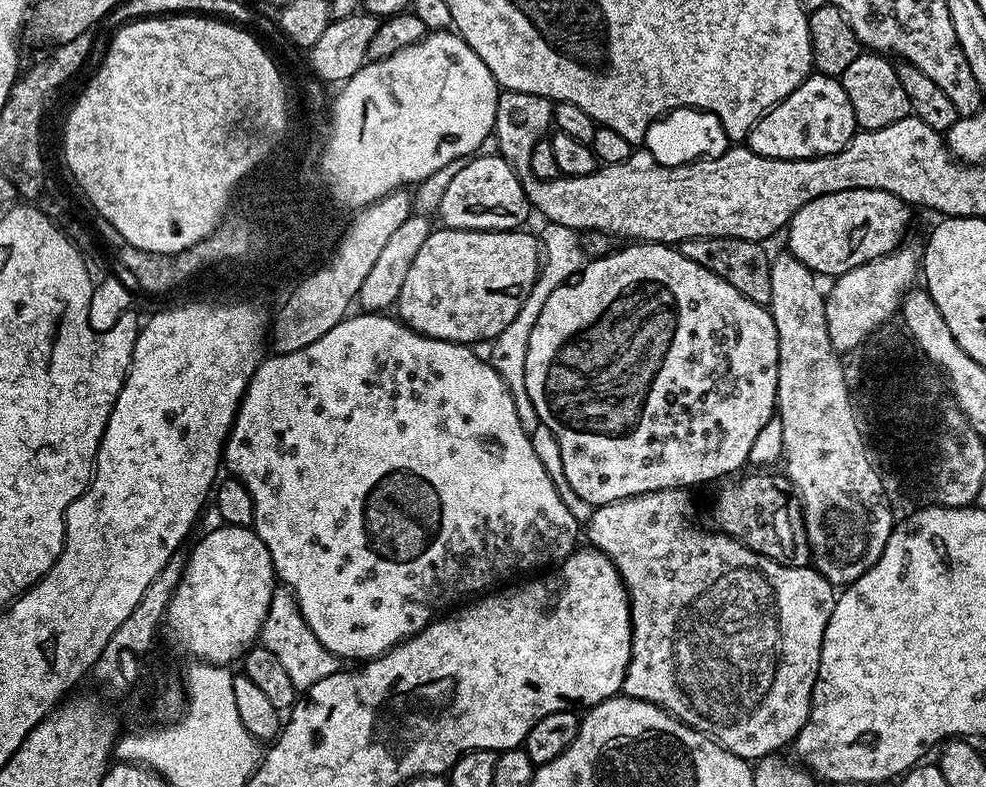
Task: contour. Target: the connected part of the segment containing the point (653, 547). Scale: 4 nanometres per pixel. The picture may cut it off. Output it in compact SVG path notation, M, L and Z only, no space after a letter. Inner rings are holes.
M667 488L657 492L647 492L641 496L631 496L618 502L599 505L586 521L586 540L591 547L604 552L612 560L612 565L624 583L628 592L631 613L632 656L624 678L623 695L633 696L635 700L645 700L668 709L677 720L683 720L691 728L702 730L704 735L717 740L727 752L749 762L763 760L781 751L783 744L791 745L808 720L812 705L812 691L820 665L822 638L830 622L830 614L836 605L837 589L821 572L809 566L791 568L780 564L736 539L726 536L719 530L707 532L704 528L695 528L688 521L692 512L692 500L683 488Z

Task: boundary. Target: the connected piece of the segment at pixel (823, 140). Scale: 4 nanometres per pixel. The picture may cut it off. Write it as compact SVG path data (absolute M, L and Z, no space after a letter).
M809 74L784 100L768 109L752 127L747 147L771 160L809 160L838 154L858 129L850 98L835 76Z

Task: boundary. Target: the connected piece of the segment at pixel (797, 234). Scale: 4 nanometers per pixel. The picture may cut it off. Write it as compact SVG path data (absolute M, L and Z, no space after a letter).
M855 188L842 190L838 194L826 194L822 198L814 198L814 202L806 202L806 206L802 206L798 214L794 214L786 229L787 251L794 258L801 260L810 271L821 277L835 278L846 274L846 270L854 270L874 258L885 256L901 247L903 240L900 239L908 230L908 212L910 212L909 205L886 190Z

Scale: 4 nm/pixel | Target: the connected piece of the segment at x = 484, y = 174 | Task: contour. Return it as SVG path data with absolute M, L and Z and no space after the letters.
M476 154L455 169L440 196L440 221L446 228L479 232L514 232L525 227L530 205L518 174L498 154Z

